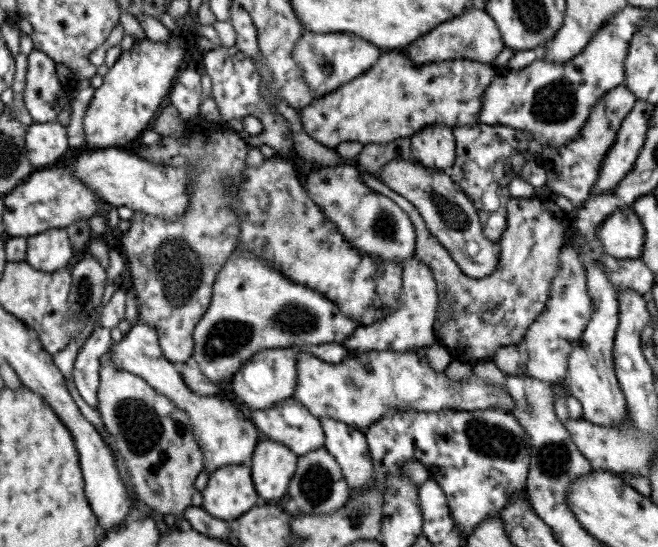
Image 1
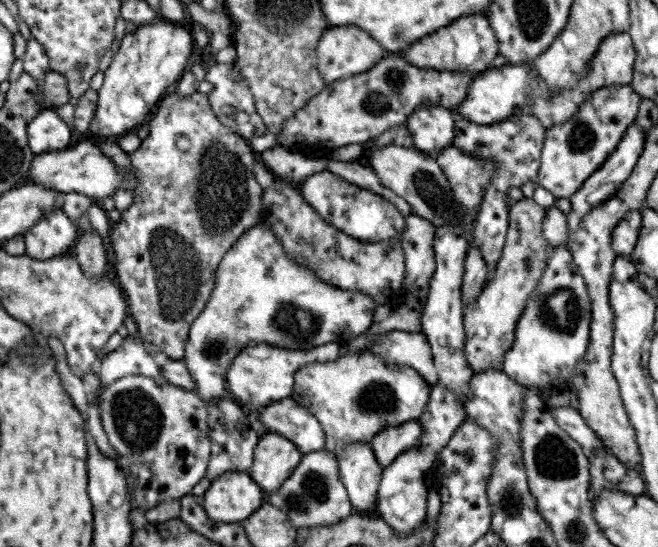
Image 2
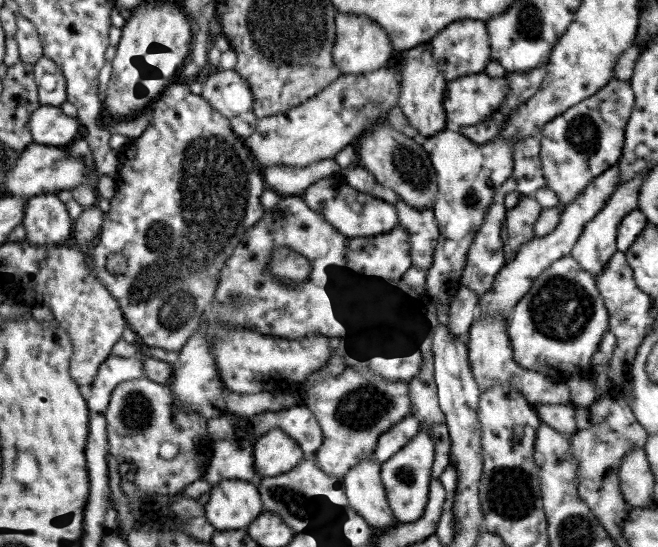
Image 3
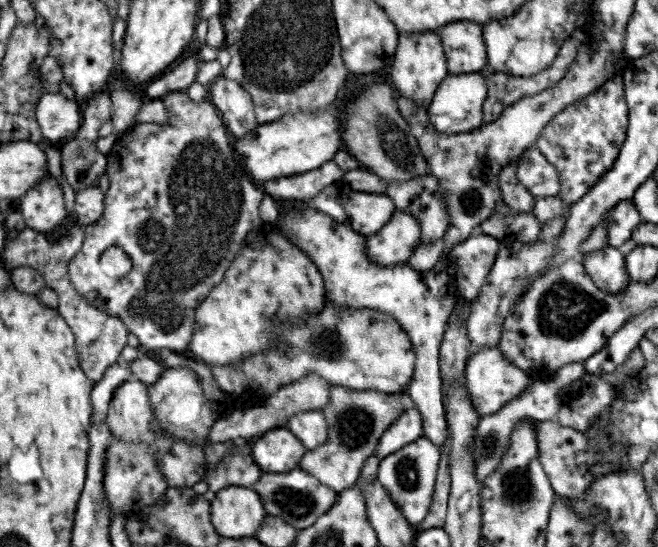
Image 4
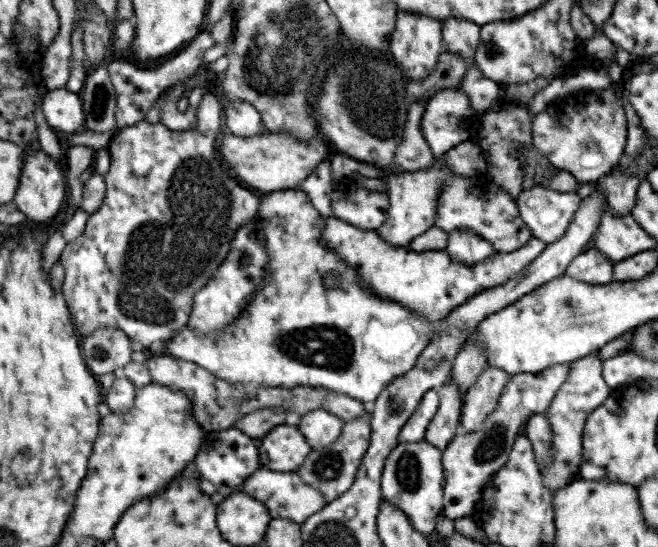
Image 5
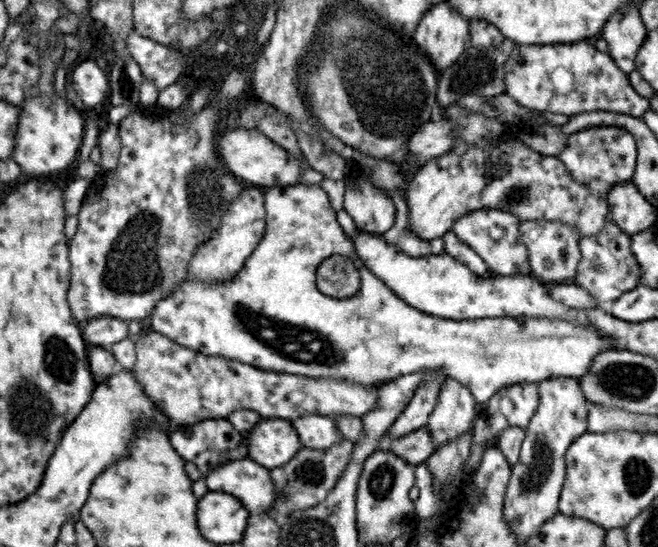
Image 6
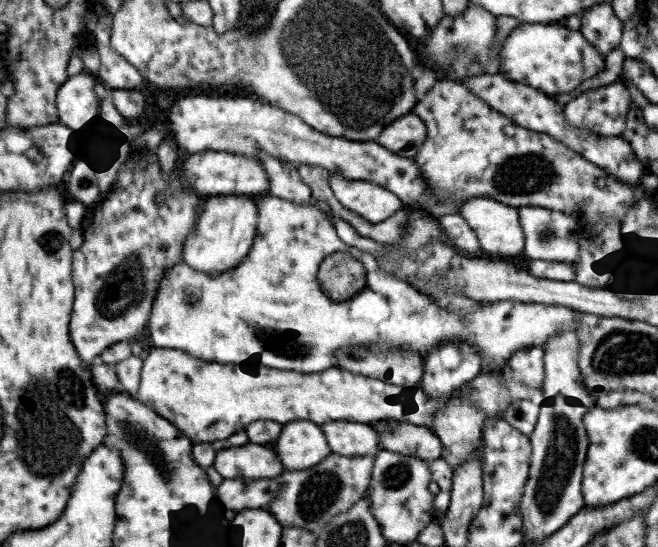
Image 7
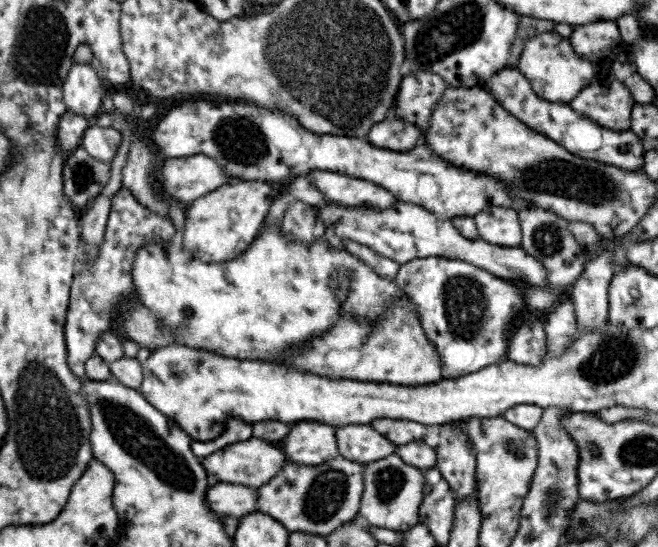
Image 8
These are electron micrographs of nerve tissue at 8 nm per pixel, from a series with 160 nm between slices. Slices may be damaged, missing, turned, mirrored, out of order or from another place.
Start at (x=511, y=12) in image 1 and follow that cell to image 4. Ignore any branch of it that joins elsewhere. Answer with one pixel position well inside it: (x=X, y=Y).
(x=524, y=45)

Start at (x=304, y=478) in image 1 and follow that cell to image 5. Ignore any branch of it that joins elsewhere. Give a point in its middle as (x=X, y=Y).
(x=283, y=495)

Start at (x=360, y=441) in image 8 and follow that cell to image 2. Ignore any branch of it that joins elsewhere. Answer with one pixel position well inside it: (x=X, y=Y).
(x=287, y=419)

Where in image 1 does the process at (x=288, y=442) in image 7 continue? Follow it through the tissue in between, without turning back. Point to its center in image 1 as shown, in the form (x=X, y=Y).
(x=273, y=464)

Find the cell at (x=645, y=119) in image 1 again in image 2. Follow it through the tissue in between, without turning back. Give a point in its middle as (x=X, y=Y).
(x=597, y=188)

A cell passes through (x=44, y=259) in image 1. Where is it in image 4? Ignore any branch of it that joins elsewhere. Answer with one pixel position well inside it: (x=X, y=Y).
(x=41, y=208)

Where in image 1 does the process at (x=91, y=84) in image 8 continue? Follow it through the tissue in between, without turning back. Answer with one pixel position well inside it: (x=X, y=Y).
(x=45, y=143)

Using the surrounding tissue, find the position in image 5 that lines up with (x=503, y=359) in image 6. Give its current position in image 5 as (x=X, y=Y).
(x=511, y=339)

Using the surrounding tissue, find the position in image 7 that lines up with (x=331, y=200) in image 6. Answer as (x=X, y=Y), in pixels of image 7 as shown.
(x=323, y=200)

